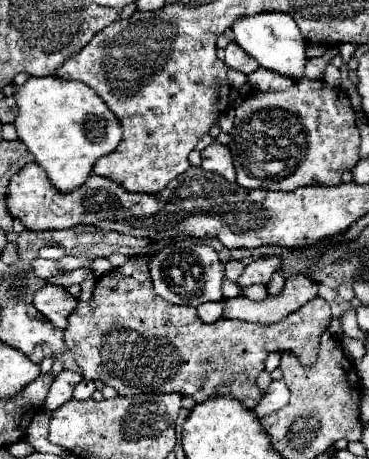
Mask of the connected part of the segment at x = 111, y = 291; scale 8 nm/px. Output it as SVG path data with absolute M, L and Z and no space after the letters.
M130 257L122 267L112 269L104 277L100 277L94 295L88 303L78 303L76 309L68 317L68 329L64 331L66 347L72 351L76 363L82 369L84 379L102 381L118 391L118 395L138 395L138 393L182 393L192 397L196 403L202 403L210 397L232 397L242 401L244 407L254 409L254 405L262 399L262 391L256 387L256 377L264 371L264 361L268 353L290 351L294 353L302 365L312 367L318 359L318 345L322 333L330 325L330 305L316 297L302 305L294 315L282 319L282 323L248 323L248 321L232 321L220 319L212 325L202 323L196 315L194 307L188 305L172 305L158 297L150 279L150 257Z

